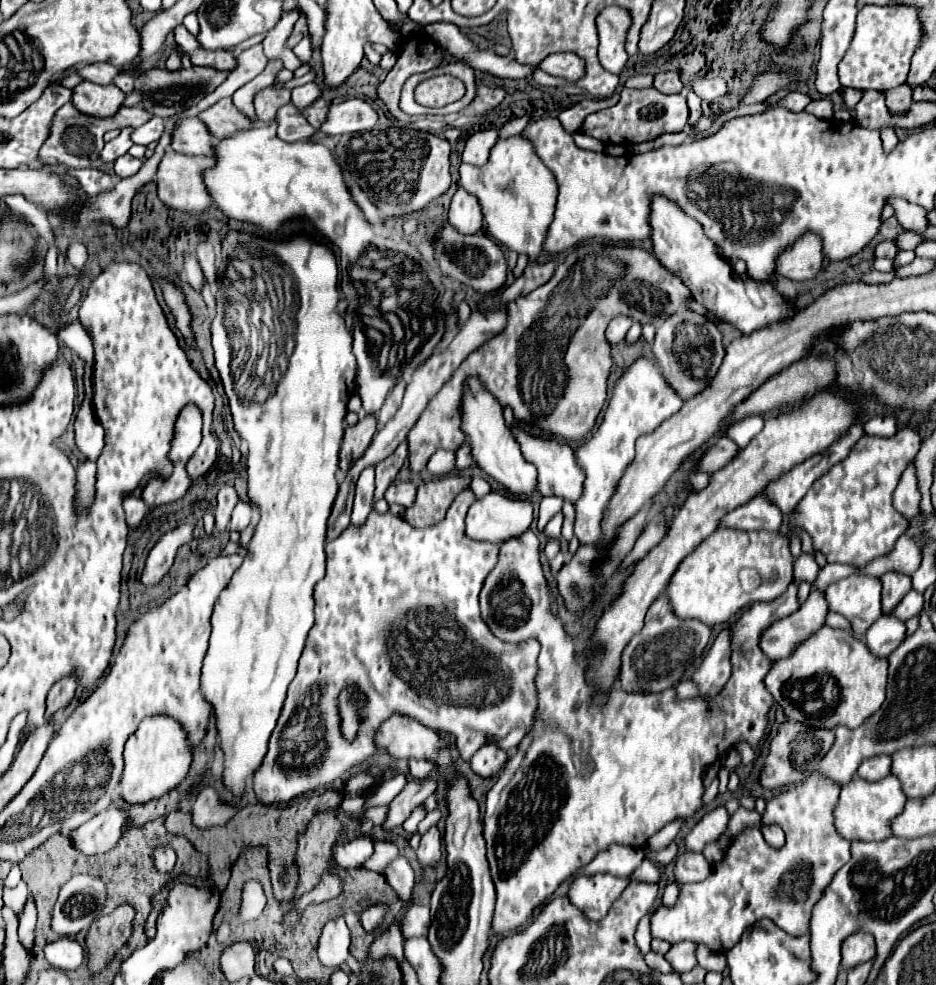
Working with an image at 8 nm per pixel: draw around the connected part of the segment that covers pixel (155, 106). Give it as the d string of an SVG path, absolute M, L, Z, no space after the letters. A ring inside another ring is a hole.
M191 67L191 69L179 69L175 73L169 73L167 69L151 69L143 77L137 79L137 89L127 95L125 105L131 107L143 107L151 111L157 117L171 117L181 111L185 111L191 105L197 105L207 93L211 93L215 87L219 87L225 81L227 73L221 73L211 67Z

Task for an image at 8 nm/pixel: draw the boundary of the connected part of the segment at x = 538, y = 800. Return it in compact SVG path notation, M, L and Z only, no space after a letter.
M529 529L519 537L507 539L503 543L499 543L499 559L495 563L495 567L491 569L491 573L487 575L487 579L483 581L483 589L479 593L479 607L481 607L481 617L487 623L487 627L491 629L491 633L495 637L499 637L501 641L509 641L509 643L521 643L523 639L537 639L541 643L541 655L539 655L539 675L537 675L537 687L539 687L539 709L537 709L537 725L533 727L533 731L525 737L525 741L521 741L521 745L517 747L515 755L511 755L507 767L503 769L503 773L499 775L499 781L493 785L493 789L487 793L487 811L485 811L485 819L483 819L483 833L485 833L485 841L487 841L487 859L491 865L491 875L497 887L497 905L495 905L495 915L493 915L493 933L503 933L503 931L515 931L517 927L521 927L523 923L529 921L535 905L539 907L541 903L547 901L547 897L551 897L551 893L569 877L573 875L581 865L587 865L589 861L595 859L595 855L603 849L607 849L611 843L617 845L629 845L635 849L643 849L647 845L647 839L651 835L655 835L661 827L665 827L667 823L671 823L677 817L693 817L693 813L697 809L701 809L701 797L703 797L703 785L701 785L701 773L705 771L705 767L709 767L713 761L717 761L719 755L723 755L729 747L737 745L741 739L747 741L751 747L755 747L767 727L767 713L773 705L773 697L771 693L765 689L763 677L769 671L771 661L761 653L761 649L757 649L757 637L761 635L761 629L767 629L773 621L779 621L791 613L795 613L801 603L797 599L797 585L789 585L789 589L781 595L775 597L773 601L761 601L757 605L751 605L737 621L737 629L733 629L733 675L727 681L727 685L723 687L723 691L715 697L715 699L697 699L697 701L681 701L681 699L673 699L671 689L665 689L661 693L625 693L623 689L617 689L617 685L603 693L597 687L587 683L587 671L585 667L581 667L575 659L575 645L573 639L567 637L561 621L551 613L551 597L549 597L549 589L547 589L547 581L543 577L541 571L541 563L539 563L539 539L537 535Z

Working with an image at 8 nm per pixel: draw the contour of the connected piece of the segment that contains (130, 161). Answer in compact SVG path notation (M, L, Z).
M121 155L117 161L115 161L115 173L121 177L121 179L125 179L125 177L133 177L139 169L141 169L141 165L143 165L143 161L139 161L139 159L135 159L135 157L131 157L131 155Z

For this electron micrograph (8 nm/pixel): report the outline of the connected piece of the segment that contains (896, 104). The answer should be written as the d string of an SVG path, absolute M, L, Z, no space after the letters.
M899 85L899 87L893 87L885 93L887 97L887 105L893 113L901 113L905 109L909 109L909 103L913 103L911 99L911 87L909 85Z

